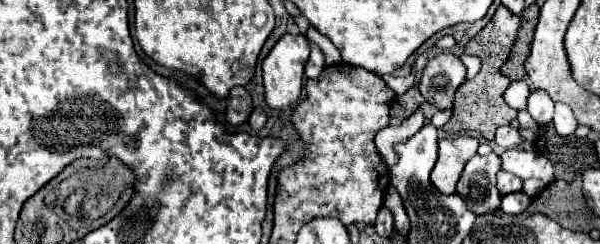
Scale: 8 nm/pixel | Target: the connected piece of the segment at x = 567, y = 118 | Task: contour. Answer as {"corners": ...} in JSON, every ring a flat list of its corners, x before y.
{"corners":[[557,102,555,104,555,118,553,118,553,124,557,128,557,132,561,136,572,135,575,132,575,116,573,116,573,110,567,106,567,104,561,104]]}

